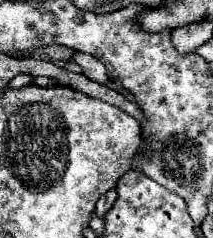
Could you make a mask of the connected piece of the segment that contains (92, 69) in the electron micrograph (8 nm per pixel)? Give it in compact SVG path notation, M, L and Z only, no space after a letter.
M76 53L76 59L74 61L84 69L84 75L90 81L96 81L96 83L108 83L110 81L104 63L100 63L96 57L86 55L86 53Z

